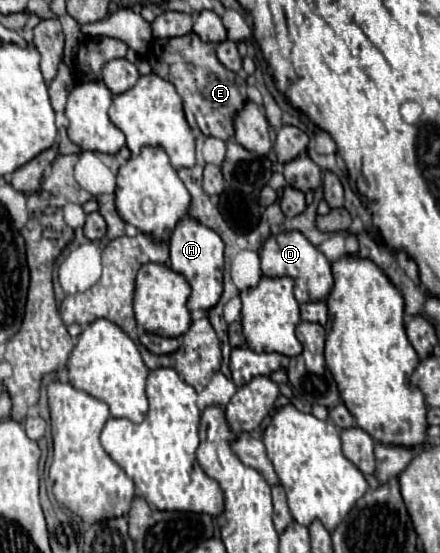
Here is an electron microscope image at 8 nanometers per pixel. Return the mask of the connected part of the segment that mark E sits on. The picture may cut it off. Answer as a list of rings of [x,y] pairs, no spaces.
[[[193,32],[169,40],[153,40],[147,60],[157,76],[169,80],[177,88],[185,110],[193,112],[195,122],[205,136],[221,140],[233,138],[233,120],[247,102],[247,82],[219,62],[211,42],[203,42]]]

